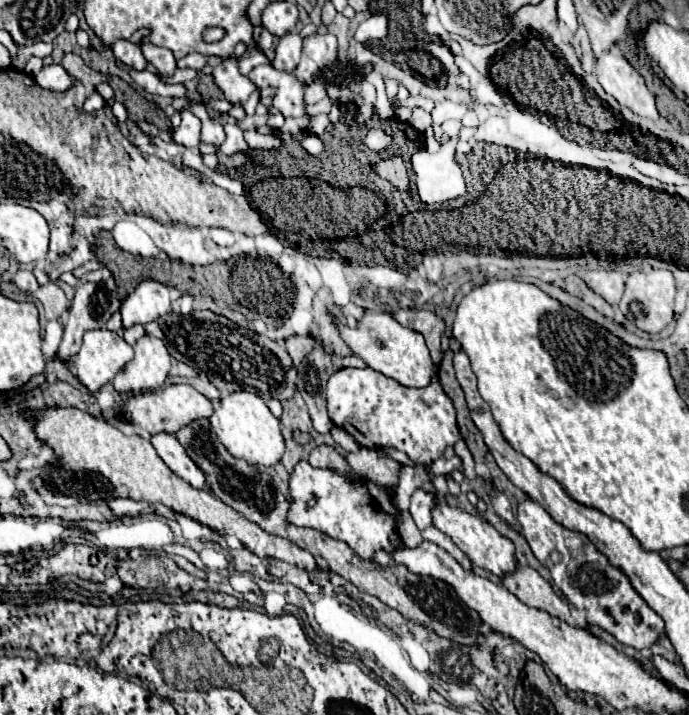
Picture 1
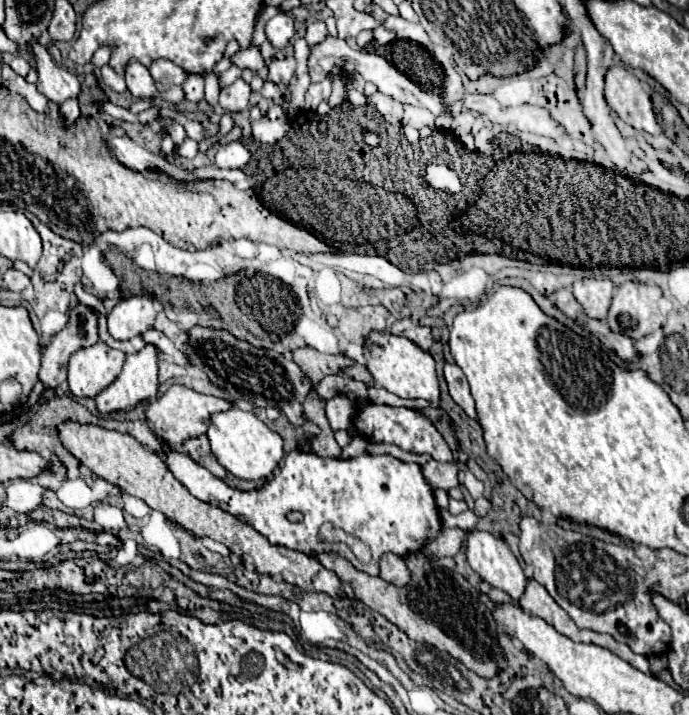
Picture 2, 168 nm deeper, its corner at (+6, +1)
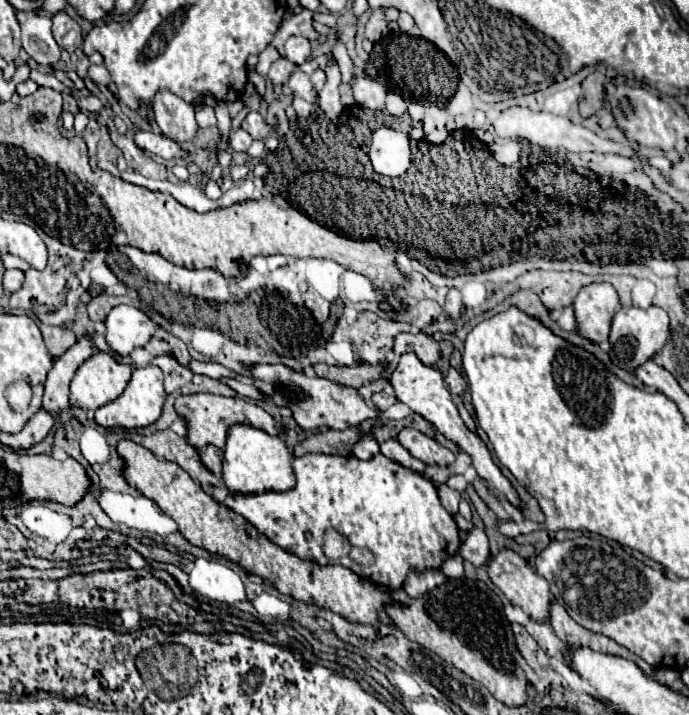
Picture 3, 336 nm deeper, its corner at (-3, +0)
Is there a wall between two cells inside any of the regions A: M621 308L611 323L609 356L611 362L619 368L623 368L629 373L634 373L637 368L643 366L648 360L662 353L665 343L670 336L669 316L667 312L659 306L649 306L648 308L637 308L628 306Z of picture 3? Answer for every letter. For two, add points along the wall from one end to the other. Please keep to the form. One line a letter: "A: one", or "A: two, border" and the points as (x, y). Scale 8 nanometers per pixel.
A: one

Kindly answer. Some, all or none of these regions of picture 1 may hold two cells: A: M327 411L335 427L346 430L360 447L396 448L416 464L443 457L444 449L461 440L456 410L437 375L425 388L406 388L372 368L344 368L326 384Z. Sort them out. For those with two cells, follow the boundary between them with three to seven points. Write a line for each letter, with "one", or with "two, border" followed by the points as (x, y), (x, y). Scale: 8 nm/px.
A: one

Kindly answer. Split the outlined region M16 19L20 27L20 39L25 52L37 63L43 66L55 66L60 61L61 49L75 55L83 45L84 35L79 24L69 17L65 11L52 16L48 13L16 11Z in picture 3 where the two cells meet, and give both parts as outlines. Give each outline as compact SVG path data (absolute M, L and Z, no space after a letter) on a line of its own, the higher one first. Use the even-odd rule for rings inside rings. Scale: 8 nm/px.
M16 11L20 39L25 52L43 66L55 66L61 49L52 33L52 17L48 13Z
M65 11L57 12L51 17L53 38L58 46L75 55L75 50L79 52L84 40L80 25Z

